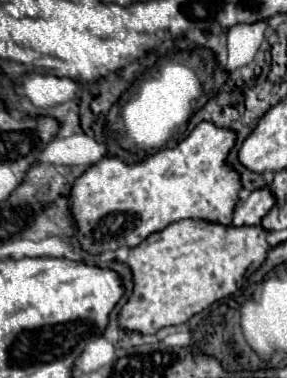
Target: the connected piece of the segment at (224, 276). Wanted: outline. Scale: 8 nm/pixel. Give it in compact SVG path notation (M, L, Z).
M181 220L147 236L139 246L129 250L123 262L133 276L133 294L119 312L119 328L155 334L161 328L187 322L193 314L233 294L263 264L269 252L265 236L267 232L261 226L227 228L195 220Z

